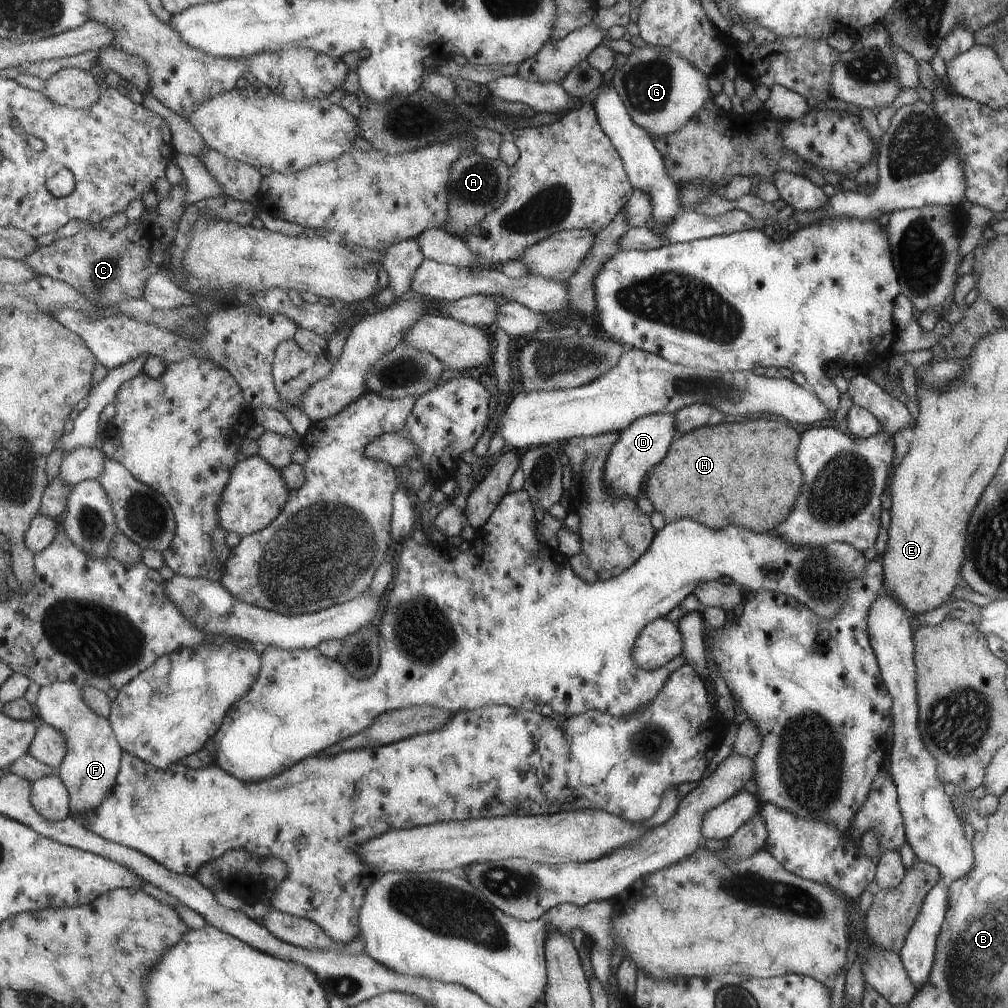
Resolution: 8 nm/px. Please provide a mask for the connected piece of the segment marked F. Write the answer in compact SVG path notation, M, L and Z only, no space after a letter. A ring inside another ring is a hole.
M57 681L40 687L35 708L39 722L57 727L64 732L68 744L68 756L59 767L59 775L68 786L70 792L70 807L73 815L81 815L88 811L95 811L104 804L108 794L115 792L118 774L120 773L124 748L120 745L112 722L108 717L97 714L86 702L82 688L73 681Z

